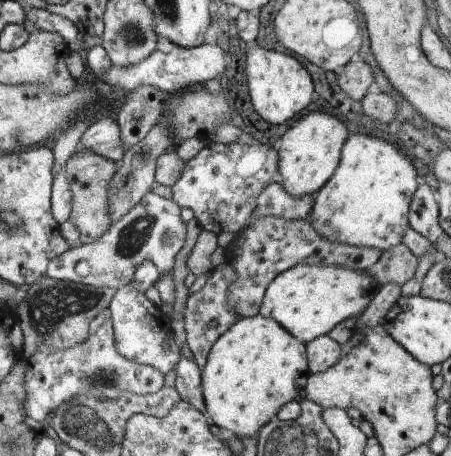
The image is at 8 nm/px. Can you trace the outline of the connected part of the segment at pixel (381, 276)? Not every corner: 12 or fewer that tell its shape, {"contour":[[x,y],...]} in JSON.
{"contour":[[401,243],[366,272],[380,286],[403,287],[417,257]]}

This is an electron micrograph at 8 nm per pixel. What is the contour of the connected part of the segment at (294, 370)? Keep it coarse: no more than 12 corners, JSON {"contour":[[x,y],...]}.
{"contour":[[242,317],[202,370],[217,432],[252,438],[299,400],[306,346]]}

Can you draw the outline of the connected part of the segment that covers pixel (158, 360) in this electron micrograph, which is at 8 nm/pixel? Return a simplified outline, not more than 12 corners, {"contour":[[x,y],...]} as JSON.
{"contour":[[132,283],[108,309],[115,346],[164,376],[177,368],[170,317]]}

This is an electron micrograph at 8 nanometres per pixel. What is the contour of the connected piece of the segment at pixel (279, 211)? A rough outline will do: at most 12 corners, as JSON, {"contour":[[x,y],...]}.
{"contour":[[280,182],[260,194],[257,208],[239,238],[257,219],[281,217],[288,221],[311,215],[314,196],[293,198]]}

